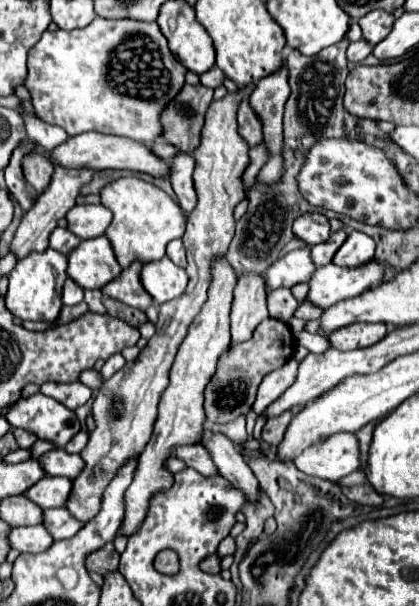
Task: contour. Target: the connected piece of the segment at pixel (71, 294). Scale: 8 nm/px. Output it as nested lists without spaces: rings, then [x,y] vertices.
[[[67,280],[65,282],[65,290],[63,290],[63,304],[73,306],[79,304],[83,300],[83,290],[79,288],[79,284],[75,284],[75,280]]]

